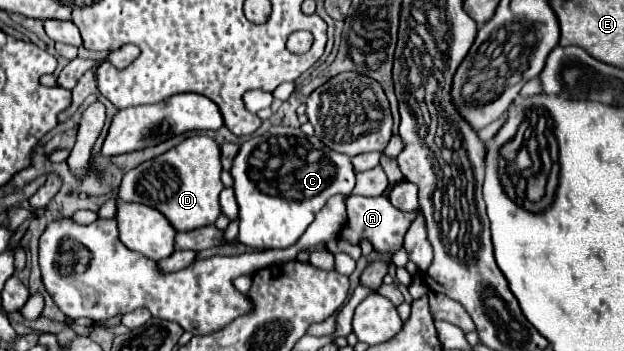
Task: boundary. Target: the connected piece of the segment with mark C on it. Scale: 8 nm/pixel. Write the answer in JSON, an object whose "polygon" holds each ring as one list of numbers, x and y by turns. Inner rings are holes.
{"polygon":[[271,127,263,135,255,135,239,147,231,167,233,189,239,203,239,241,257,249,285,249,299,241,315,215,323,209,329,197,349,195,355,187,353,163,347,155,339,155,325,147,317,137,307,137,295,127]]}

